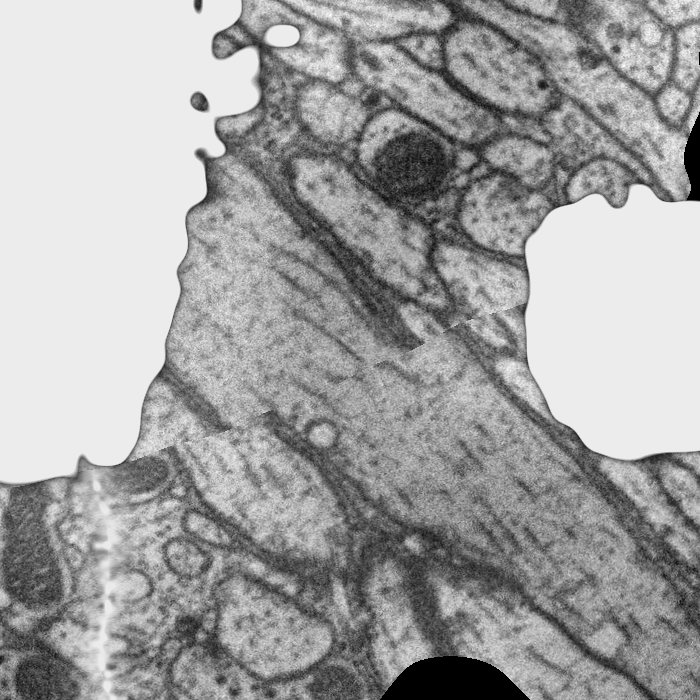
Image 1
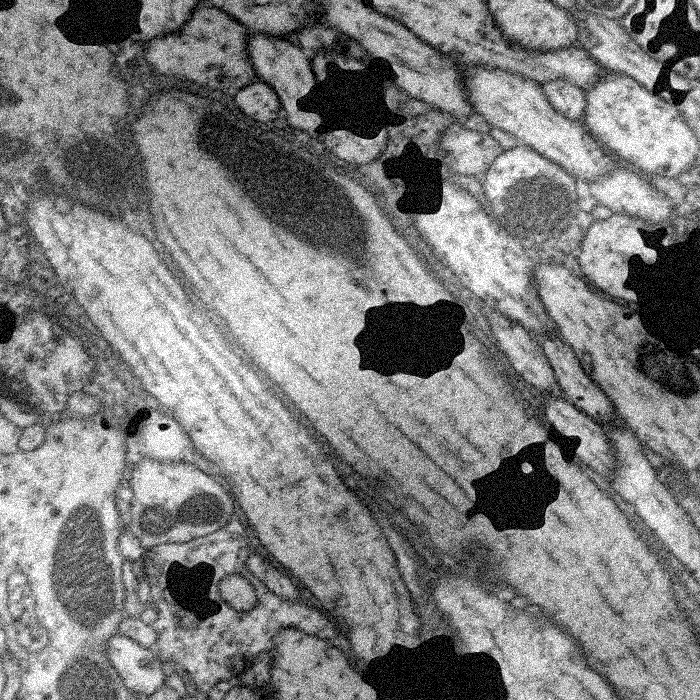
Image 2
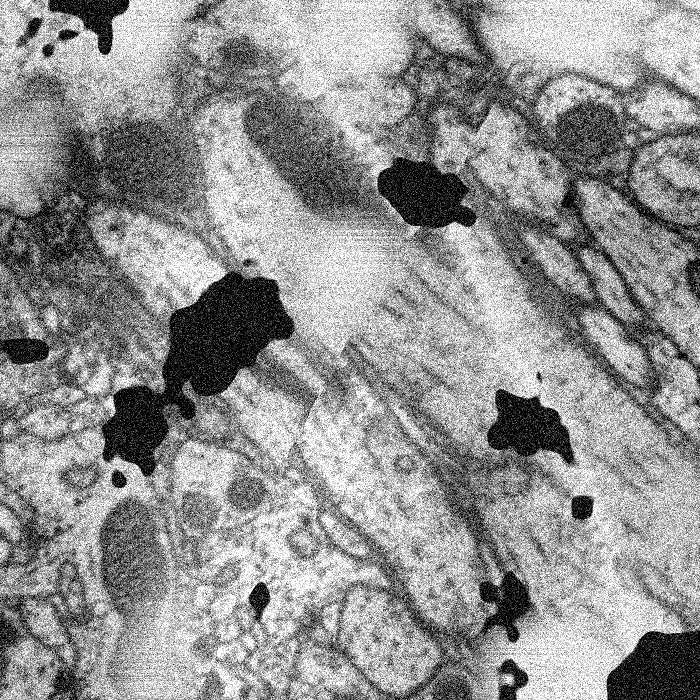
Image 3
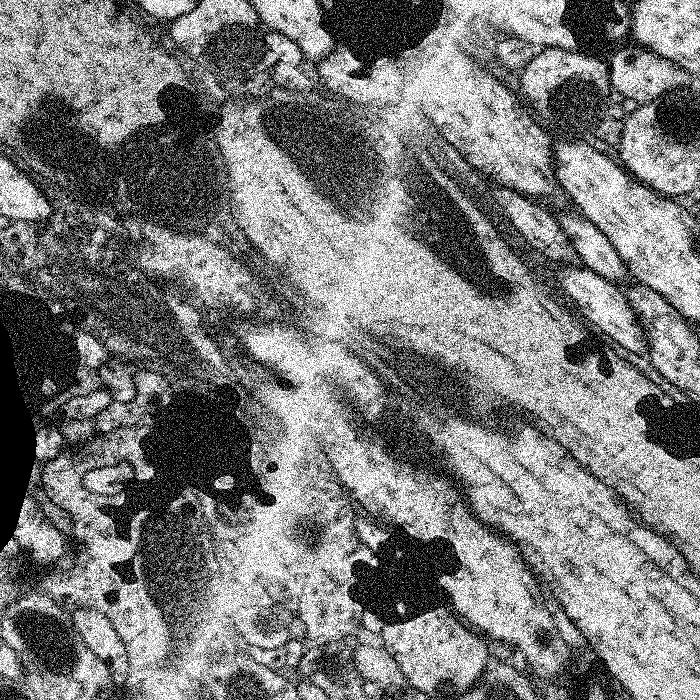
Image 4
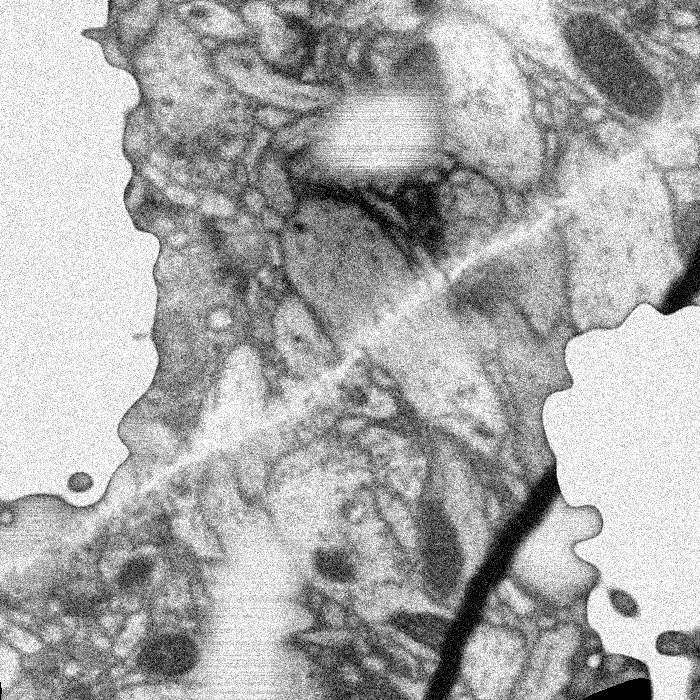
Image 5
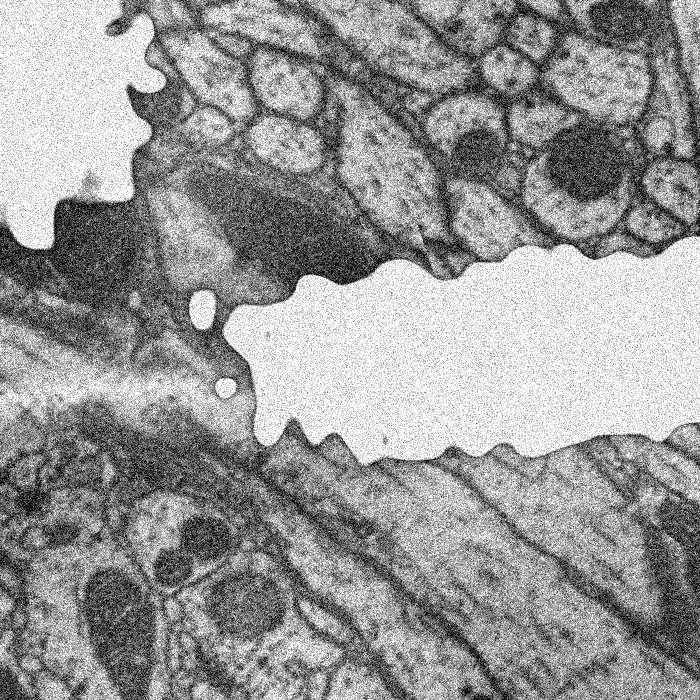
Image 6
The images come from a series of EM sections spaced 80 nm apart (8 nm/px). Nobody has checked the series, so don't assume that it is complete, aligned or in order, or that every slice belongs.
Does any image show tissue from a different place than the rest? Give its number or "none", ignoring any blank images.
5

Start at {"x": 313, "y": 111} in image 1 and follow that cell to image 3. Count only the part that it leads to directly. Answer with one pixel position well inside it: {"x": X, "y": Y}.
{"x": 523, "y": 79}

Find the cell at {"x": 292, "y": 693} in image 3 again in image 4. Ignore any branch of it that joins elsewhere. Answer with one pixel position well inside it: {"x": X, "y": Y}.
{"x": 330, "y": 667}

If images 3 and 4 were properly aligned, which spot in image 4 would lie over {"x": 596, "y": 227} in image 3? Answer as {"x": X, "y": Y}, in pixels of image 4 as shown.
{"x": 593, "y": 203}

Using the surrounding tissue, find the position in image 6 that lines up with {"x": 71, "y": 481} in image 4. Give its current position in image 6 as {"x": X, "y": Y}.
{"x": 17, "y": 538}

